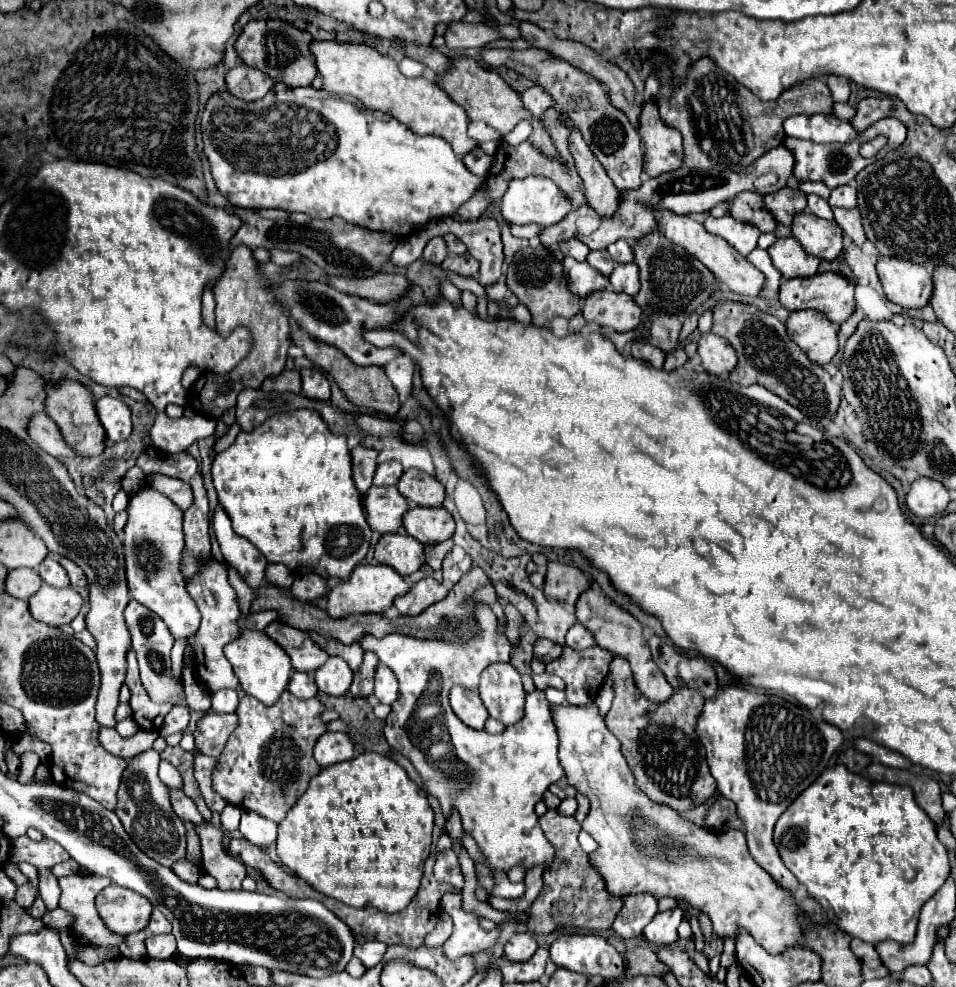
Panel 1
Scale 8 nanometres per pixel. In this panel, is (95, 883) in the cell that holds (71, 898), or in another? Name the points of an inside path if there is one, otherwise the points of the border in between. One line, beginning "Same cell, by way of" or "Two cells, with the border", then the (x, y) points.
Same cell, by way of (77, 891)

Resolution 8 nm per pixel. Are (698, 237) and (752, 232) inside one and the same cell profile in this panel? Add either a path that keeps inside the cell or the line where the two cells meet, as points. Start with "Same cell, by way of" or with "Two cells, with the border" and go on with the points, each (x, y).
Two cells, with the border (703, 224), (710, 234), (720, 236), (720, 238), (726, 240), (730, 246), (733, 246), (740, 252), (742, 256), (747, 257)

